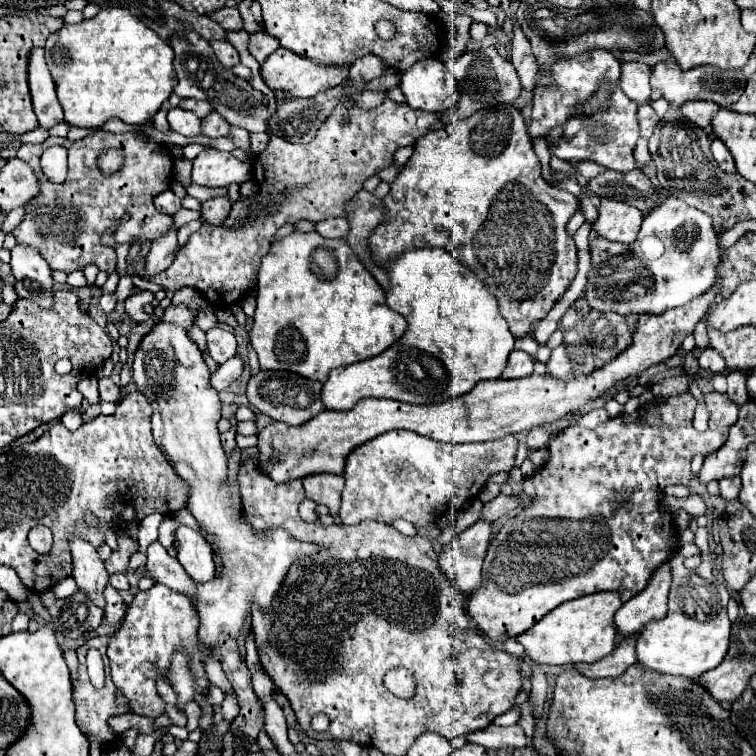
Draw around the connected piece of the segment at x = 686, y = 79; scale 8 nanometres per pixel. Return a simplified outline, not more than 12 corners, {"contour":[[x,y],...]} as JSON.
{"contour":[[664,61],[650,85],[674,105],[708,99],[730,107],[746,79],[714,77],[712,65],[682,71]]}

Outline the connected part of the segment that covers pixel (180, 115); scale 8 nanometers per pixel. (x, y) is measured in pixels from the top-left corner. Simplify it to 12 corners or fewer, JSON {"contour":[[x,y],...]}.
{"contour":[[182,107],[168,109],[170,129],[200,135],[200,119]]}

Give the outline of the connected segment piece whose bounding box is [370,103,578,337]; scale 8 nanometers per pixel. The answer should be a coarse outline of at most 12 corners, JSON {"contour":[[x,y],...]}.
{"contour":[[524,115],[416,141],[370,235],[378,265],[442,247],[516,337],[576,277],[578,199]]}

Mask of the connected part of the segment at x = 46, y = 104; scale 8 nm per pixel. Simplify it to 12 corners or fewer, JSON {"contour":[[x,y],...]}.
{"contour":[[42,47],[28,53],[28,85],[40,127],[64,111]]}

